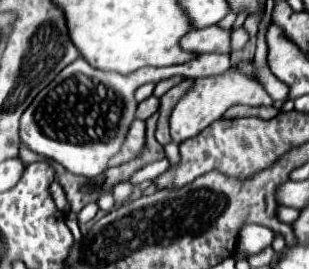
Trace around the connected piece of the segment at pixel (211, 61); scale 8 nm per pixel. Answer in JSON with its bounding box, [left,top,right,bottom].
[20,54,230,178]

